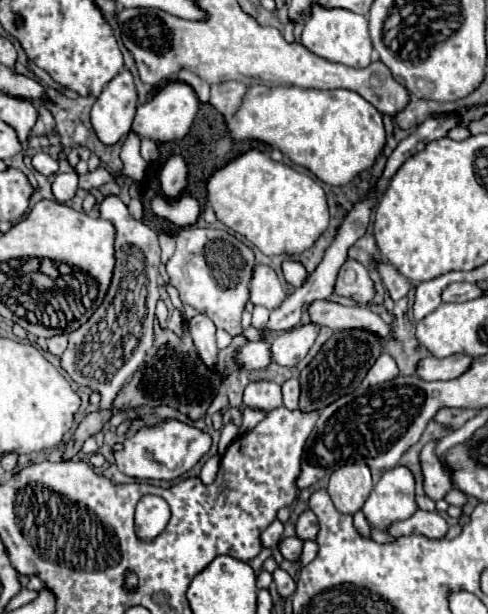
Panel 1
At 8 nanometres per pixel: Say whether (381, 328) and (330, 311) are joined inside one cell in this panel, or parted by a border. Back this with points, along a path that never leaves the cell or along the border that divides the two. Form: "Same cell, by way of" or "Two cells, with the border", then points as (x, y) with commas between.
Same cell, by way of (356, 314)

